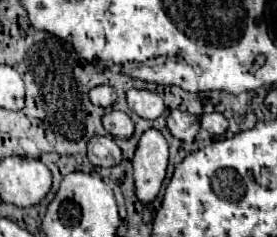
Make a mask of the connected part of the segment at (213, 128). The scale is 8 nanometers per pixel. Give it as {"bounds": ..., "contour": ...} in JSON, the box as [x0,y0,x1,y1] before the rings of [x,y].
{"bounds":[201,113,227,135],"contour":[[[203,113],[201,127],[211,135],[223,135],[227,131],[227,119],[221,113]]]}

